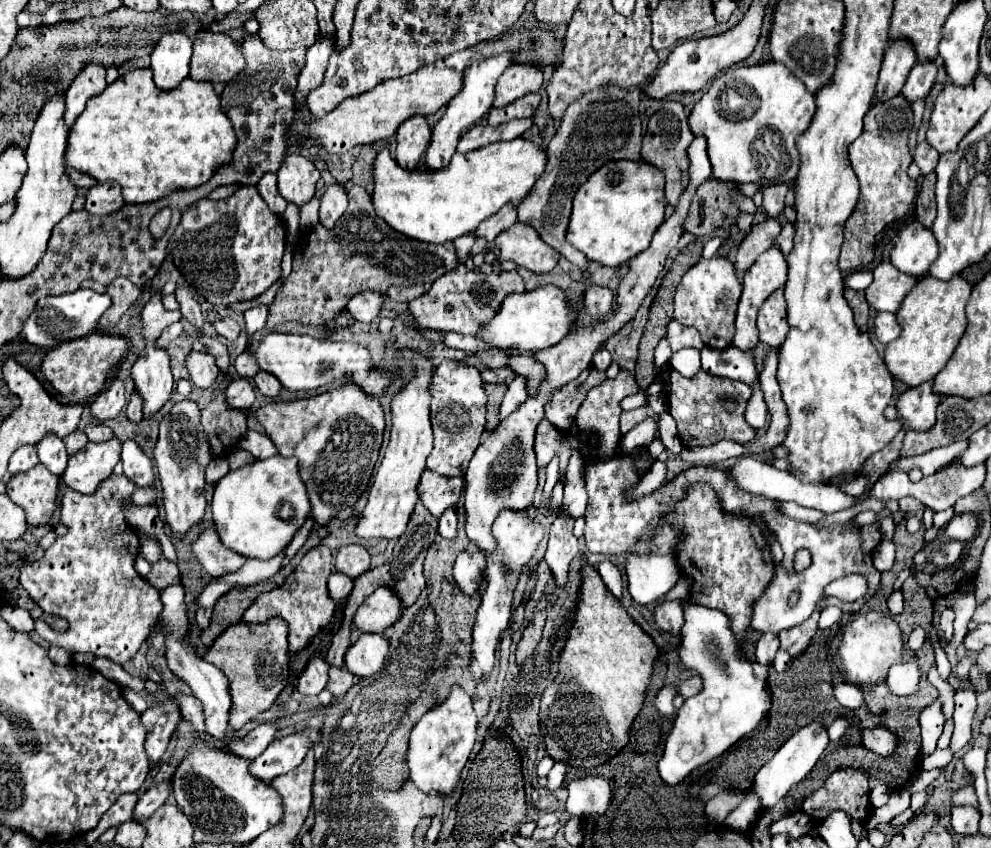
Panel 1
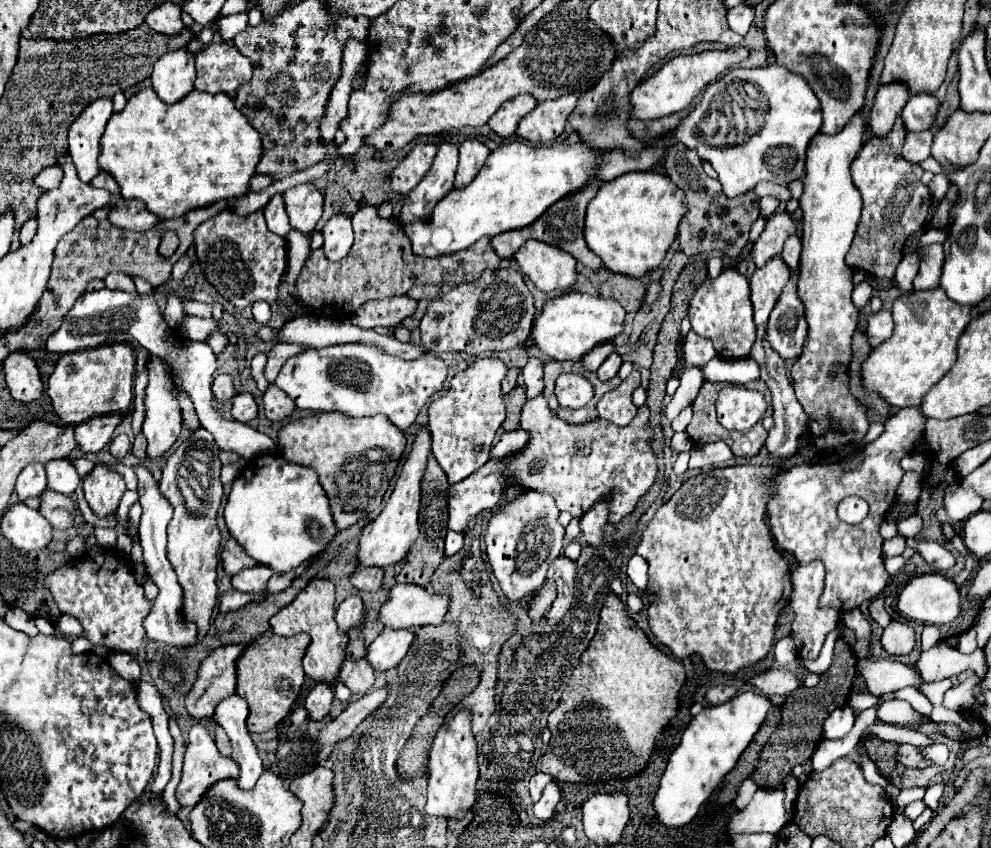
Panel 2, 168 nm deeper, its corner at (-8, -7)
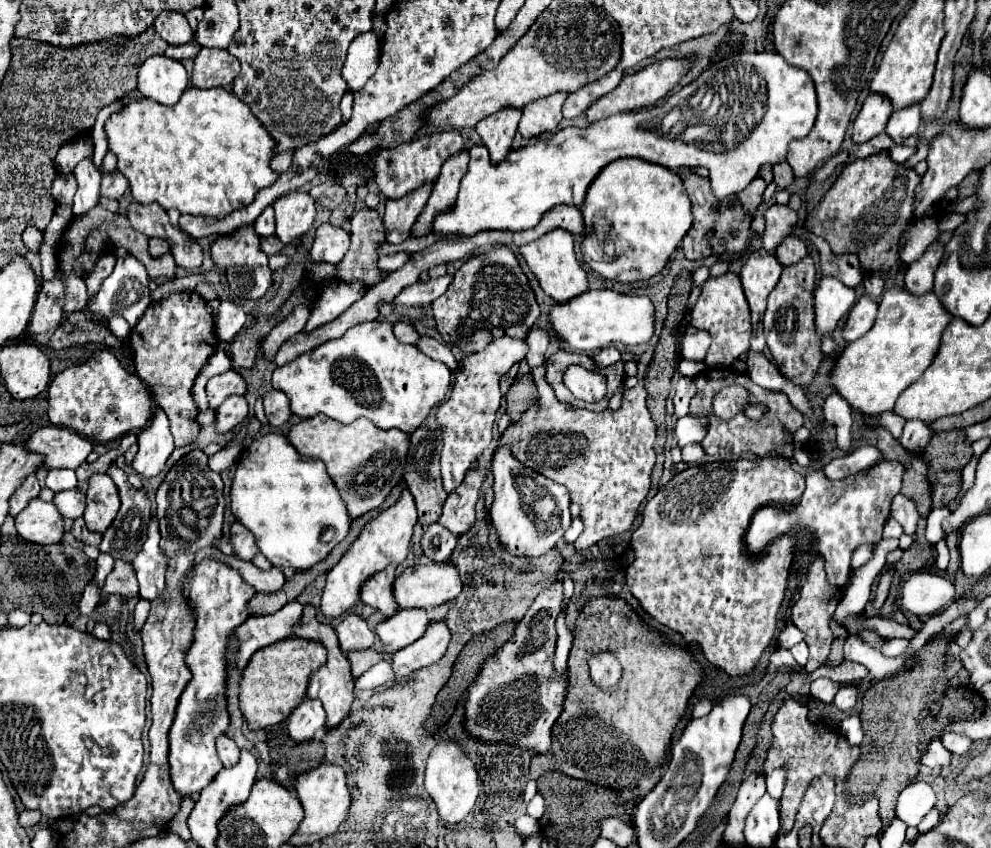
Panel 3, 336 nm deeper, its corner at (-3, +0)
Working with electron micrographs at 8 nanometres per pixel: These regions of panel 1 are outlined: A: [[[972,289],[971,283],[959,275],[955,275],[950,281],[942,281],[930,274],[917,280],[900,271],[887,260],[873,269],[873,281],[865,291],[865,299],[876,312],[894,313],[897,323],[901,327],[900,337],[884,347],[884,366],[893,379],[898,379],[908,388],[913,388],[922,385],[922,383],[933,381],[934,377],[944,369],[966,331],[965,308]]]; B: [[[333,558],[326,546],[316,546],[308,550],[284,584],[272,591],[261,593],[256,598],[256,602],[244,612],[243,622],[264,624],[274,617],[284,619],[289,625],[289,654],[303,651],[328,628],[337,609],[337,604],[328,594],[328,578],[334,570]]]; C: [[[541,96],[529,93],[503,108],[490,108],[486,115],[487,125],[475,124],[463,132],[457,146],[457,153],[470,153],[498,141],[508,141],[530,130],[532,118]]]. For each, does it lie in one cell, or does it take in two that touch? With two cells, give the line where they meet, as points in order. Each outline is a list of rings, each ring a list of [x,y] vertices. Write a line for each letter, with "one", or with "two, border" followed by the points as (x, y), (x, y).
A: two, border (916, 279), (899, 303), (895, 313)
B: one
C: two, border (531, 119), (523, 117), (515, 118), (508, 122), (501, 122), (497, 125), (488, 124)

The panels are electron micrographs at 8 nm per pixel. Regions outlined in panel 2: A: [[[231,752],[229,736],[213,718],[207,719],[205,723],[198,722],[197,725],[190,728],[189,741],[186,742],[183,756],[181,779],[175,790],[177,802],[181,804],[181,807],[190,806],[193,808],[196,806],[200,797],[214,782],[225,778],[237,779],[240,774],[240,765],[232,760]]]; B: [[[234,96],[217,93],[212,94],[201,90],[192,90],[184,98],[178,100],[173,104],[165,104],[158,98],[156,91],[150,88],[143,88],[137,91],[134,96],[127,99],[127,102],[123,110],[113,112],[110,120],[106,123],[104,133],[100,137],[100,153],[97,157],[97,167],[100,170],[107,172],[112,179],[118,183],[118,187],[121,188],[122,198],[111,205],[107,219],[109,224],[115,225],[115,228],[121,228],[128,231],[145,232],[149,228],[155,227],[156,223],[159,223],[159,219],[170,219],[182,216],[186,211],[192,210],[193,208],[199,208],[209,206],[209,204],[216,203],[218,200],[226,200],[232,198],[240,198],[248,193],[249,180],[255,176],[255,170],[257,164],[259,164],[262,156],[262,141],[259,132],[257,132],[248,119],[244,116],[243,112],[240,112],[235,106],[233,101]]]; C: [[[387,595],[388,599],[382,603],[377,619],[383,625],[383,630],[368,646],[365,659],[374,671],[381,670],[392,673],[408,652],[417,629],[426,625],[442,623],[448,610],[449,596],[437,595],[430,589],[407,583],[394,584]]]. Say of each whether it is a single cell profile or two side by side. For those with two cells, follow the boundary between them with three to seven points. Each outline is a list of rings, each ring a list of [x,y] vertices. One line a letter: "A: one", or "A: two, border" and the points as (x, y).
A: two, border (205, 723), (217, 749), (223, 755), (230, 757)
B: two, border (122, 197), (139, 199), (149, 211), (159, 218)
C: two, border (383, 628), (410, 629), (414, 632)

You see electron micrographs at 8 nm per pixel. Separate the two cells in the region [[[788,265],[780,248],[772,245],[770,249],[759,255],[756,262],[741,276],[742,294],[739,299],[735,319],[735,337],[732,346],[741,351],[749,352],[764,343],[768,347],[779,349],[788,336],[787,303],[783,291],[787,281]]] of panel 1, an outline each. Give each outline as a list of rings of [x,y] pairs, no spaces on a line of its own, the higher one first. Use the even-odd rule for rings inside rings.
[[[772,245],[770,249],[761,253],[754,265],[741,276],[743,289],[735,319],[736,332],[732,343],[733,347],[741,349],[741,351],[744,352],[749,352],[756,349],[758,343],[761,343],[759,341],[759,331],[757,327],[758,310],[760,310],[764,301],[770,297],[773,291],[784,287],[787,281],[787,271],[788,265],[785,255],[781,253],[780,248]]]
[[[783,288],[773,291],[764,301],[757,315],[759,341],[779,349],[788,336],[787,303]]]

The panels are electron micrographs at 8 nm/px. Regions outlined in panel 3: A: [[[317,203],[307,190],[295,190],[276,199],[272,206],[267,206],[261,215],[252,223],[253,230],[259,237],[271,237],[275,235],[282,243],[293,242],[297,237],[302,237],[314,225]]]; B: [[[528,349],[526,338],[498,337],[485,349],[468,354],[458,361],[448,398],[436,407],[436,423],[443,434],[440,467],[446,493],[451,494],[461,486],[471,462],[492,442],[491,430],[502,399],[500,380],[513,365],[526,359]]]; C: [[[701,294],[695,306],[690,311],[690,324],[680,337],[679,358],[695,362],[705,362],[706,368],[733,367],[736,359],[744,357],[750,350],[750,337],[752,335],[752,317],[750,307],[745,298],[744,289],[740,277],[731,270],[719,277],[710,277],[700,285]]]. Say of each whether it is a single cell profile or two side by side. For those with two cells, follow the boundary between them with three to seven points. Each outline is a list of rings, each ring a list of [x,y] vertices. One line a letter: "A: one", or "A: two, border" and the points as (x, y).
A: two, border (272, 205), (275, 221), (274, 234)
B: one
C: two, border (689, 325), (703, 329), (710, 337), (711, 342), (706, 350), (704, 361)

